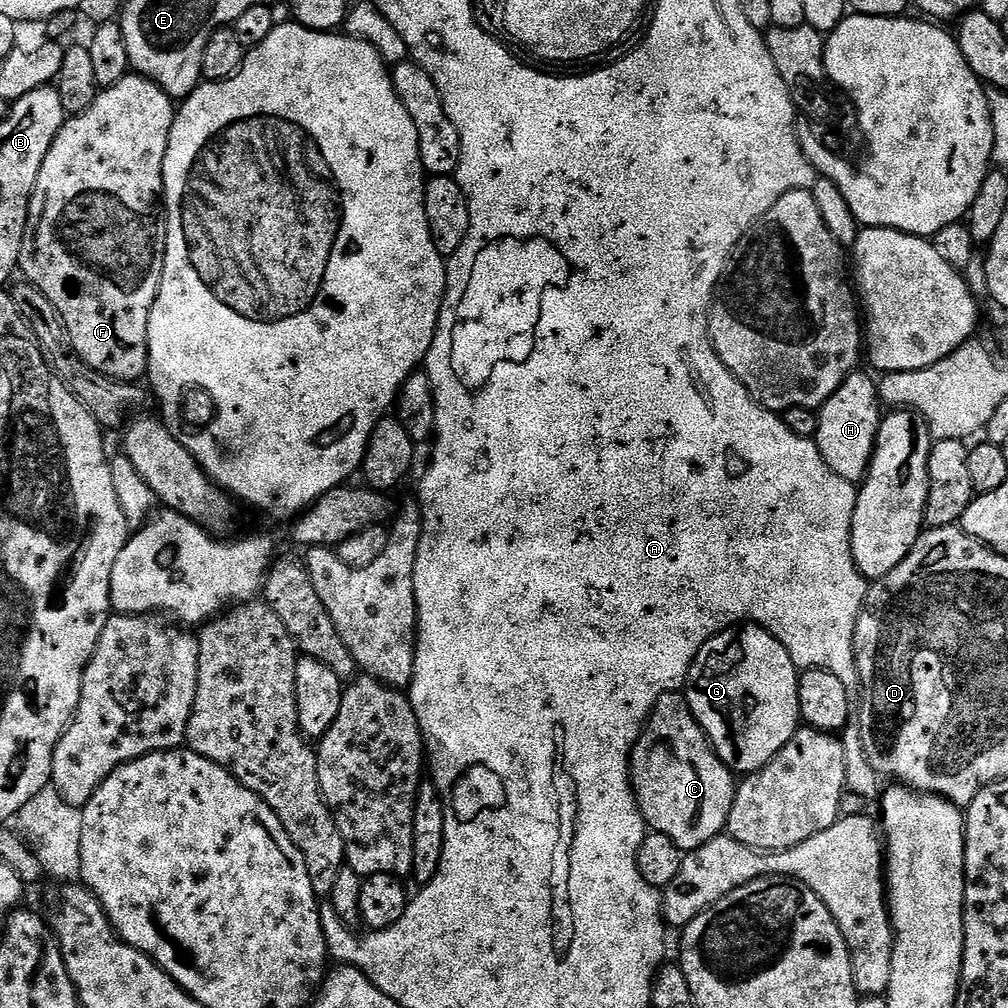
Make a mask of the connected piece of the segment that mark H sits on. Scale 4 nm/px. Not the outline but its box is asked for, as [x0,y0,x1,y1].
[815,370,882,482]

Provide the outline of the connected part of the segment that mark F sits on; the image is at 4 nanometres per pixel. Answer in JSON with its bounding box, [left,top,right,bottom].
[19,74,178,382]

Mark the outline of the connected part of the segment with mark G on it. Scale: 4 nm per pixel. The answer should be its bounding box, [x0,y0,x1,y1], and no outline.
[682,622,798,774]

